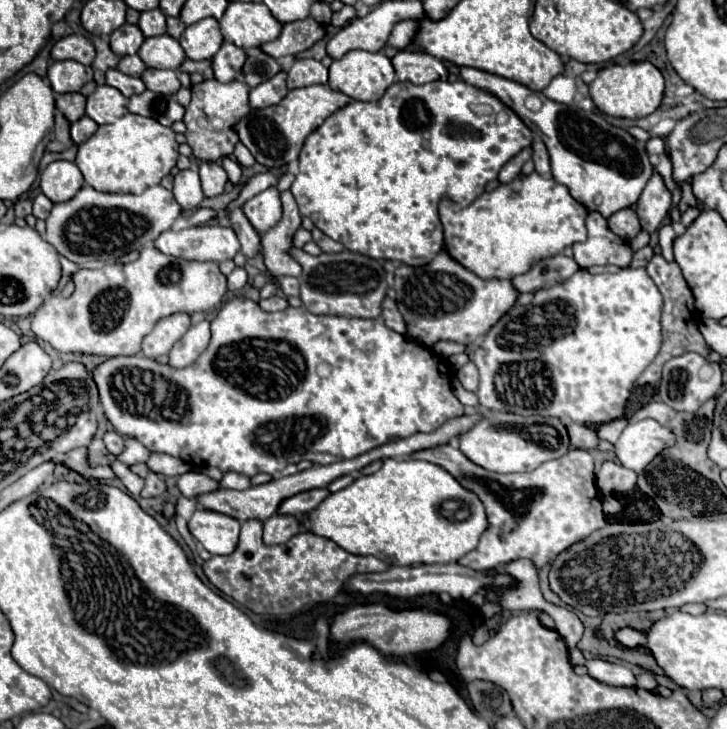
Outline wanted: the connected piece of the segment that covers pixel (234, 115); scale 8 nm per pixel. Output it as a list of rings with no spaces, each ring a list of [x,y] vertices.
[[[207,79],[207,81],[201,81],[199,85],[193,85],[191,103],[183,117],[183,123],[187,125],[185,137],[189,147],[193,149],[193,155],[199,157],[201,161],[219,161],[223,157],[233,155],[233,149],[239,143],[239,137],[233,133],[231,127],[249,111],[251,111],[249,89],[247,85],[243,85],[241,79],[235,79],[231,83],[219,83],[217,79]]]

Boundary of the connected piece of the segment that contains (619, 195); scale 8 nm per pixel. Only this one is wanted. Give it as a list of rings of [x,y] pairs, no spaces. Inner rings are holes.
[[[459,67],[459,71],[463,81],[497,95],[525,121],[535,135],[545,141],[551,155],[553,179],[565,185],[569,193],[589,211],[599,211],[605,219],[609,219],[613,213],[637,203],[655,169],[649,161],[645,143],[637,141],[629,131],[611,125],[599,113],[583,111],[575,105],[555,103],[541,91],[533,91],[517,81],[473,67]]]

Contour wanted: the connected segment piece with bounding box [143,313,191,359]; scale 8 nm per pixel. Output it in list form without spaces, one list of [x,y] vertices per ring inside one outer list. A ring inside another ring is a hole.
[[[175,313],[161,319],[155,329],[143,339],[143,355],[151,359],[167,355],[175,341],[179,341],[179,337],[183,337],[189,327],[191,321],[187,313]]]

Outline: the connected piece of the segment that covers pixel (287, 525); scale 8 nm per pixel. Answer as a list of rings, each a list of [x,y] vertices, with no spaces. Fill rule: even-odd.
[[[273,515],[263,523],[263,543],[265,545],[277,545],[289,541],[293,535],[301,533],[303,525],[299,517],[285,517],[285,515]]]

